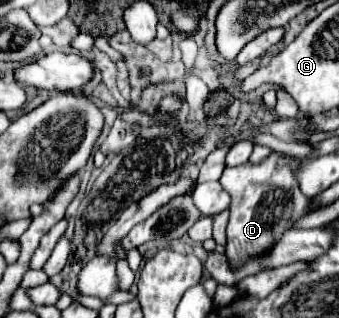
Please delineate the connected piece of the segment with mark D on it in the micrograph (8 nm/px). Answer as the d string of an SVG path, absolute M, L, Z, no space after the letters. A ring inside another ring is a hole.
M278 153L270 155L260 165L244 163L236 167L226 167L220 177L220 185L232 197L232 225L228 225L226 243L226 257L232 269L242 265L242 261L248 261L250 257L260 257L262 253L268 253L270 245L274 245L274 241L278 241L282 233L294 227L294 191L300 189L288 165L276 169L276 159Z

